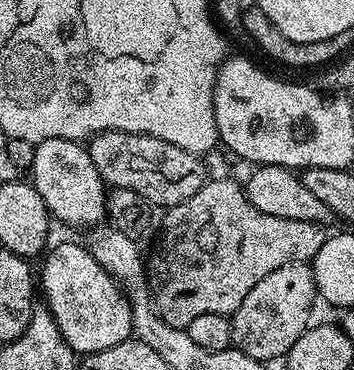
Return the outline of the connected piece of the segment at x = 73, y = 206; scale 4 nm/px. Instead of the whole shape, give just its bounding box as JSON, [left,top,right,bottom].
[30,138,109,229]

